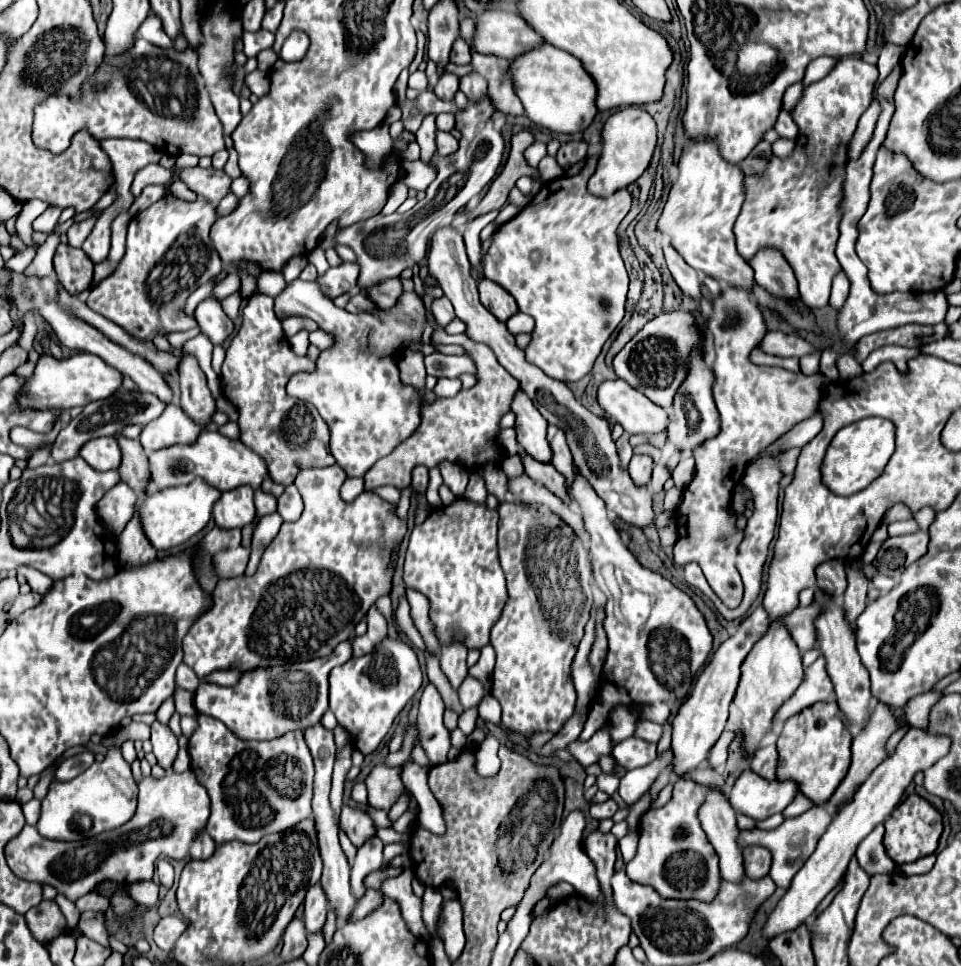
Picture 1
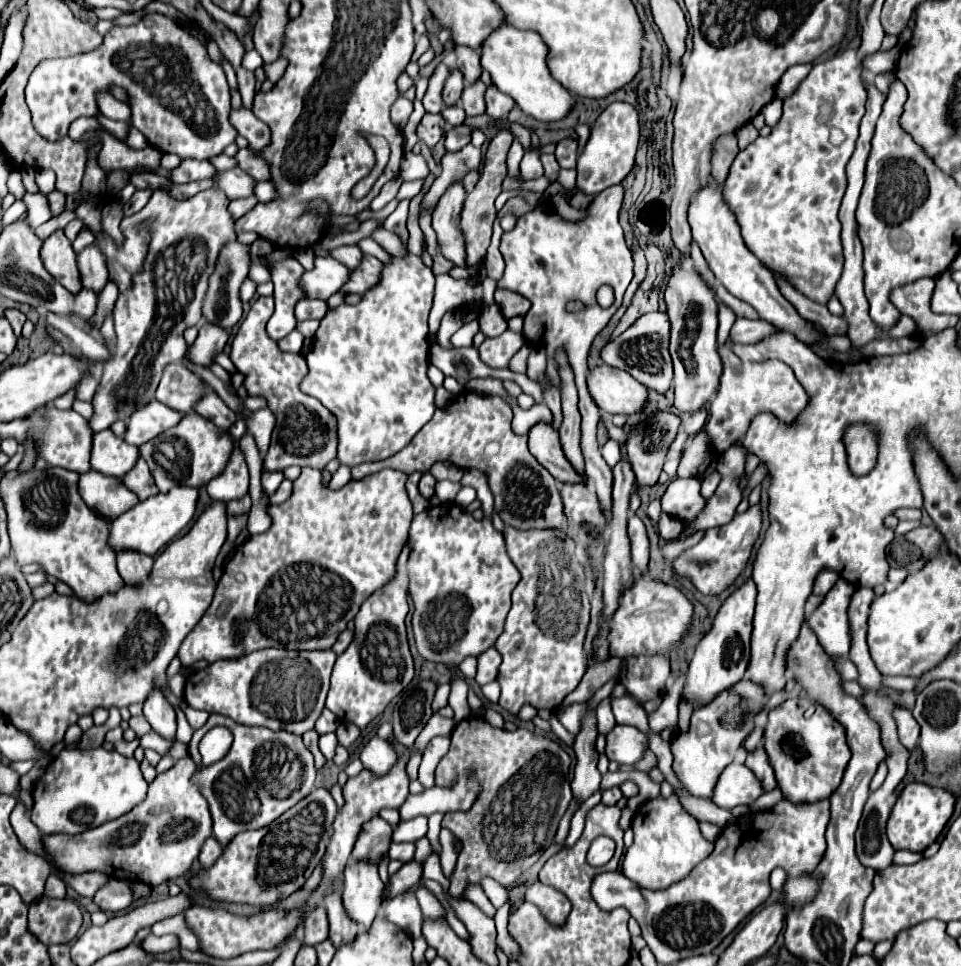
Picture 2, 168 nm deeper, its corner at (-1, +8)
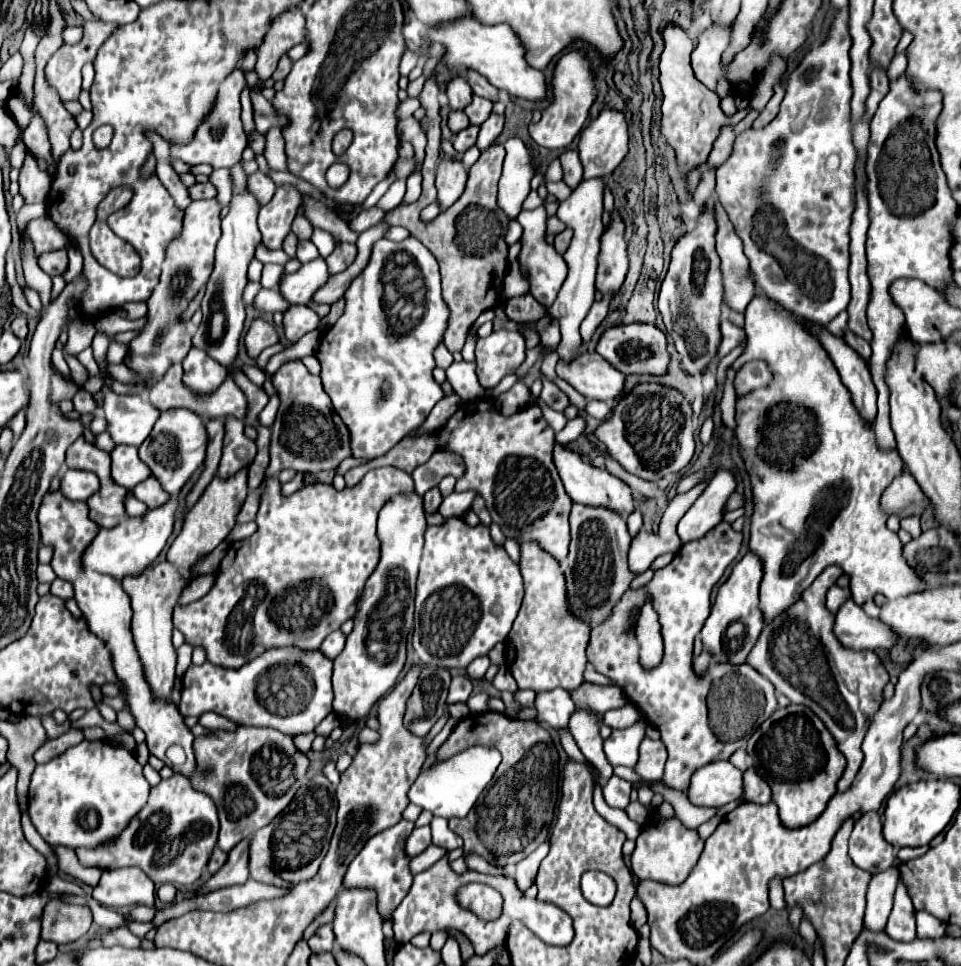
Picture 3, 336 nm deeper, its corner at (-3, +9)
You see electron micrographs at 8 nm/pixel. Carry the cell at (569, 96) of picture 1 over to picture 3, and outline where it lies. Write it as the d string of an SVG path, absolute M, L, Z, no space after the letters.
M468 18L456 24L450 22L438 28L430 28L430 38L432 42L446 46L446 64L450 68L464 66L478 70L482 76L488 78L492 86L510 92L510 96L524 98L530 102L546 100L546 76L544 72L532 68L526 62L526 46L508 24L486 26L476 22L474 18Z

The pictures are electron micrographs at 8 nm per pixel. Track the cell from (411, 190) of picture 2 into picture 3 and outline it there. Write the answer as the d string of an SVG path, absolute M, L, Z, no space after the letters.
M396 180L396 182L388 188L388 192L380 198L378 206L386 212L386 210L394 208L396 204L400 204L400 202L404 200L404 194L406 194L406 180Z

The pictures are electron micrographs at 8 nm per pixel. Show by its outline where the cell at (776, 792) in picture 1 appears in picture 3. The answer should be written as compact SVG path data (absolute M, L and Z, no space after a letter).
M728 760L724 762L712 762L710 766L702 766L702 770L696 770L692 776L692 786L688 788L688 800L696 806L724 806L732 800L742 798L744 794L744 772L732 766Z

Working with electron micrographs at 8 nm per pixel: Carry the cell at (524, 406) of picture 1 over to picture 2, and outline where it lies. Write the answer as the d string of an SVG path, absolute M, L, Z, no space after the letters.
M546 423L534 425L528 433L528 445L530 445L530 453L554 475L556 481L584 483L586 477L574 471L574 467L570 467L570 461L562 451L558 431L554 431L550 425Z

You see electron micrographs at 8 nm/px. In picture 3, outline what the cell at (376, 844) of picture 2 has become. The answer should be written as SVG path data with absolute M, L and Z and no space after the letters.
M400 820L392 828L386 828L384 832L372 836L364 844L360 854L352 860L352 864L348 866L348 872L344 876L344 886L348 886L348 888L376 888L378 910L380 910L382 918L388 918L392 914L392 910L396 910L396 906L404 900L404 896L408 894L408 890L412 886L412 874L408 870L410 858L404 854L404 842L406 842L408 834L412 832L412 828L414 828L412 822Z

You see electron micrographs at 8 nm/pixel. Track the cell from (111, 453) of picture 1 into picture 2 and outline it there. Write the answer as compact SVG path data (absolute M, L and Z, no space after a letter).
M110 429L94 435L94 447L90 459L94 471L122 479L122 475L126 475L136 461L138 461L138 447L128 445L124 439L116 437Z

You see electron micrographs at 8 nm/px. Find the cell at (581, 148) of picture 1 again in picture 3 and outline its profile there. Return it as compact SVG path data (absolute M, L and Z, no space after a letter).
M566 150L560 156L562 162L562 170L564 170L564 182L572 188L578 186L578 182L582 180L582 162L578 156L578 150Z

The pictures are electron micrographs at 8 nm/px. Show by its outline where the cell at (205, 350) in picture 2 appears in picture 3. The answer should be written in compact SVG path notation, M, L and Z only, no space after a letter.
M192 346L186 358L182 360L184 368L184 384L192 388L194 392L212 392L224 378L228 376L228 370L216 362L206 350Z

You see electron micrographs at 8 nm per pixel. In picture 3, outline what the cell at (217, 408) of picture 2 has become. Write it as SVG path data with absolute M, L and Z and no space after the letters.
M212 418L206 422L206 430L208 430L208 456L206 456L206 462L204 462L204 472L198 480L198 484L192 488L192 492L188 494L188 504L192 506L198 496L202 494L202 490L210 484L210 480L214 478L214 472L216 472L216 466L220 462L220 454L222 454L222 442L224 442L224 420L222 418Z

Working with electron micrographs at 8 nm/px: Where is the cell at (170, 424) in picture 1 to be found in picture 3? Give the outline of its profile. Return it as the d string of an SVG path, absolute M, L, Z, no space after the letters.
M106 380L104 392L104 414L108 420L108 434L116 444L140 446L152 426L160 418L160 410L150 402L142 400L138 394L114 394L108 390L110 380Z

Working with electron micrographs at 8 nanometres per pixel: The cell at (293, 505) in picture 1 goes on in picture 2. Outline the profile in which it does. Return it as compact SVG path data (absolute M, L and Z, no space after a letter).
M284 479L284 481L280 483L280 487L276 489L276 493L274 493L274 495L270 495L270 503L272 503L272 505L284 503L284 501L288 499L288 495L290 495L290 493L292 493L292 481Z

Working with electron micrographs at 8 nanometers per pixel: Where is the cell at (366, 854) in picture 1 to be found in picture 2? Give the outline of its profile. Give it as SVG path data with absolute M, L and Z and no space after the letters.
M348 861L344 871L342 905L346 915L362 929L368 931L382 909L384 883L378 877L378 867L366 861Z

